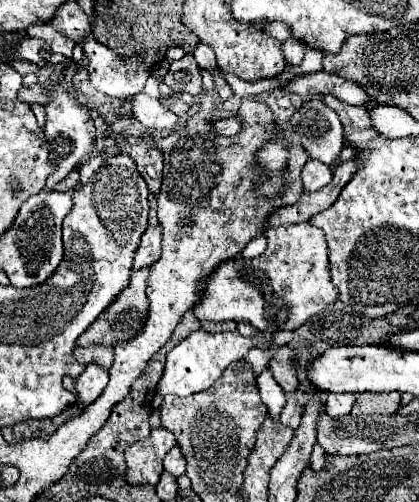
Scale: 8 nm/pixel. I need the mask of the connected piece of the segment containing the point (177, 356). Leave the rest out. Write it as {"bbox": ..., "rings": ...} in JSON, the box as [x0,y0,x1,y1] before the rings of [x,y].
{"bbox":[158,330,272,396],"rings":[[[198,330],[194,334],[190,334],[188,338],[184,338],[176,348],[172,348],[166,354],[166,366],[164,366],[164,374],[158,382],[158,394],[160,396],[190,396],[202,390],[208,390],[218,378],[220,374],[226,370],[228,364],[236,362],[236,360],[244,360],[248,350],[252,348],[262,348],[262,350],[270,350],[272,348],[272,334],[258,334],[254,338],[246,338],[240,336],[236,332],[222,332],[222,334],[210,334],[204,330]]]}

